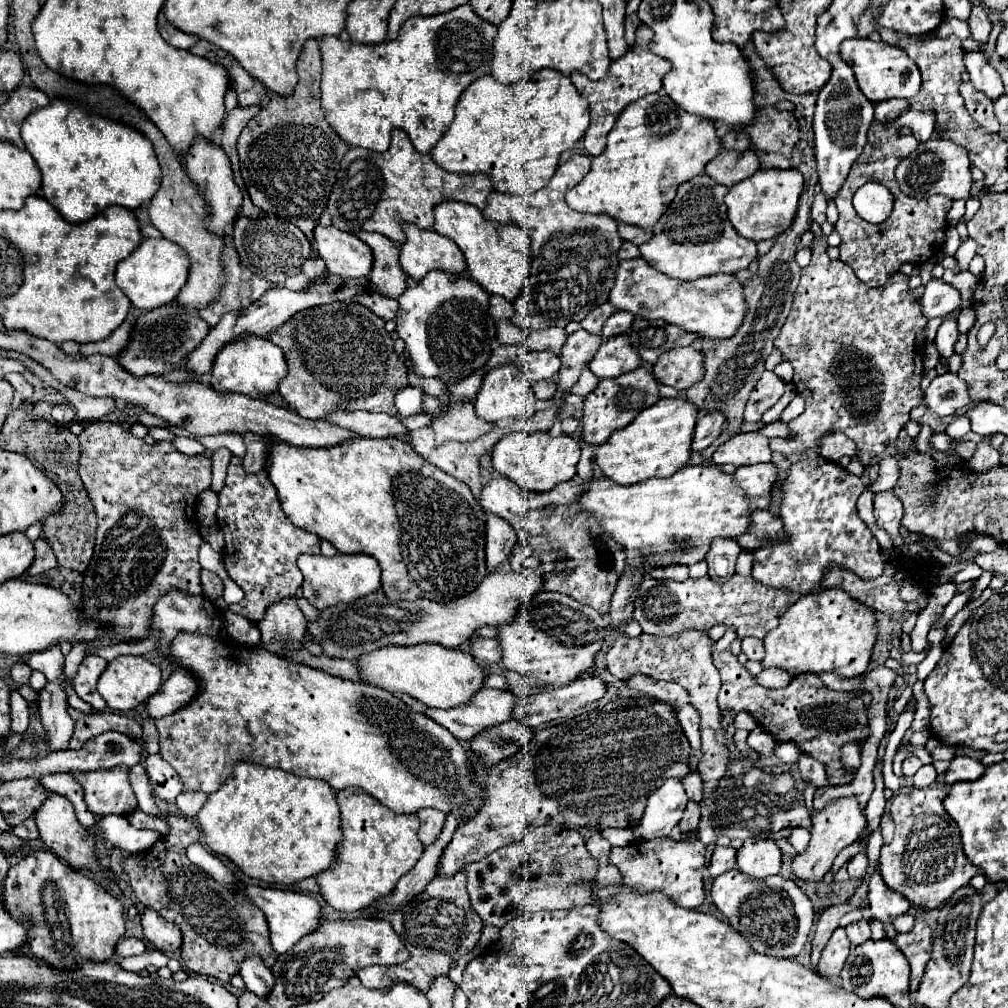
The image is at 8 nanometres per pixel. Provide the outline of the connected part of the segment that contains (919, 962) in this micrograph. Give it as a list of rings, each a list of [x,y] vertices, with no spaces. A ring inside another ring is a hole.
[[[916,919],[916,925],[910,933],[898,935],[894,939],[896,947],[904,953],[904,957],[908,959],[912,973],[910,973],[910,991],[918,989],[920,977],[924,973],[924,967],[930,959],[930,951],[932,951],[932,929],[926,925],[926,921]]]

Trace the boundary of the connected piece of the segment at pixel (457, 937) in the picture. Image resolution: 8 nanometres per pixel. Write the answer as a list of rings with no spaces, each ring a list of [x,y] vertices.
[[[466,871],[452,877],[436,877],[428,887],[412,899],[412,903],[406,903],[404,907],[392,911],[392,913],[378,913],[380,919],[388,921],[392,929],[398,933],[402,941],[406,941],[406,949],[410,953],[406,963],[400,965],[370,965],[358,971],[360,981],[368,989],[382,989],[390,987],[398,981],[408,981],[416,985],[422,991],[428,991],[430,981],[436,975],[448,975],[450,961],[466,955],[474,949],[482,935],[482,919],[472,911],[468,891],[466,891]]]

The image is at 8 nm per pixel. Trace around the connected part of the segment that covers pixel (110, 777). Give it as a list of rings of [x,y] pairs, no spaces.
[[[114,767],[108,771],[90,771],[74,775],[82,789],[84,801],[94,815],[130,815],[136,811],[136,797],[128,783],[128,767]]]

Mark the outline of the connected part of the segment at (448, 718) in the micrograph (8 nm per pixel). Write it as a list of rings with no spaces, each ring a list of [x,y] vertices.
[[[482,689],[468,705],[454,709],[426,709],[424,713],[446,727],[456,739],[470,741],[480,731],[510,721],[512,707],[516,707],[516,695],[512,695],[512,691]]]

